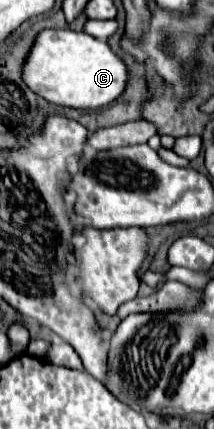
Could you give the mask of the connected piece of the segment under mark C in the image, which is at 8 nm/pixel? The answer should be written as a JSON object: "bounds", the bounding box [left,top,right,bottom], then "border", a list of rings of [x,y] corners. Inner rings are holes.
{"bounds":[22,28,128,110],"border":[[[58,28],[36,34],[22,64],[22,80],[30,90],[34,90],[34,94],[52,104],[96,110],[108,106],[122,94],[124,82],[128,80],[128,70],[106,42],[100,42],[84,32]]]}

